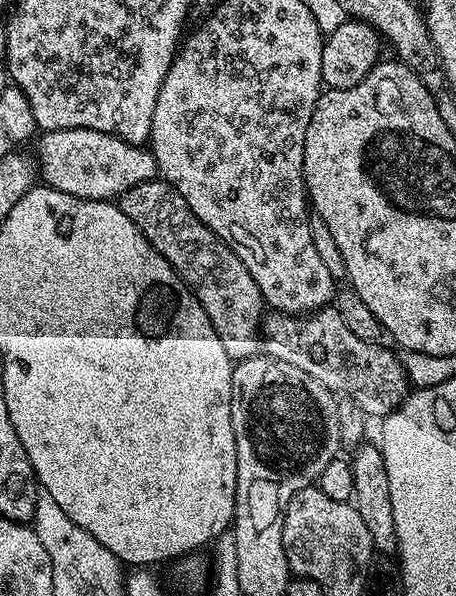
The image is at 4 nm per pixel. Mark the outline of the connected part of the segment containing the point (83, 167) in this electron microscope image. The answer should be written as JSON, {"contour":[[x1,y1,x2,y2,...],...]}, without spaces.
{"contour":[[58,129,43,132,35,143,34,158,43,182,74,197,116,201,126,189,134,189,134,185,142,185,158,175,156,159,147,146,127,143,110,133]]}

